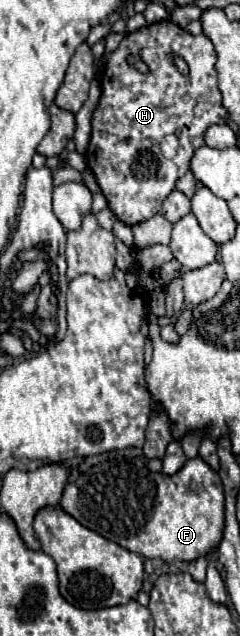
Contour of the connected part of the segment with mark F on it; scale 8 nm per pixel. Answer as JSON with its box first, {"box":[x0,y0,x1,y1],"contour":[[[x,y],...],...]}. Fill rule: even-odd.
{"box":[60,457,224,561],"contour":[[[142,457],[132,459],[108,459],[104,463],[98,463],[72,483],[66,485],[60,507],[70,513],[78,523],[84,527],[96,531],[98,535],[122,545],[128,551],[134,551],[138,555],[144,555],[148,559],[164,559],[164,561],[194,561],[200,555],[210,553],[220,537],[224,527],[224,489],[218,473],[210,469],[208,463],[204,463],[200,457],[188,459],[180,473],[176,475],[164,475],[164,473],[152,473],[142,463]]]}

